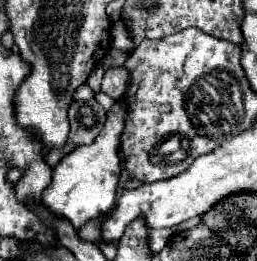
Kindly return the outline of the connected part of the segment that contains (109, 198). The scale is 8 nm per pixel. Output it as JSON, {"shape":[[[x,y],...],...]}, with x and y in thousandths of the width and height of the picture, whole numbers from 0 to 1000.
{"shape":[[[447,387],[432,425],[416,433],[416,464],[377,533],[354,556],[323,556],[261,586],[206,648],[206,686],[183,739],[167,739],[167,778],[198,801],[198,816],[230,816],[230,831],[268,831],[292,877],[331,862],[346,839],[401,831],[447,785],[455,709],[471,678],[463,563],[486,456],[494,410],[479,402],[479,387]]]}

